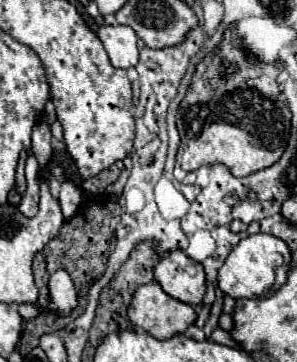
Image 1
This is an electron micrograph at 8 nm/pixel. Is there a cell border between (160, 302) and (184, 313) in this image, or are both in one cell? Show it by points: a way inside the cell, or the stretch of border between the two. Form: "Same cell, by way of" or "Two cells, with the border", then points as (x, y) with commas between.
Same cell, by way of (169, 312)

